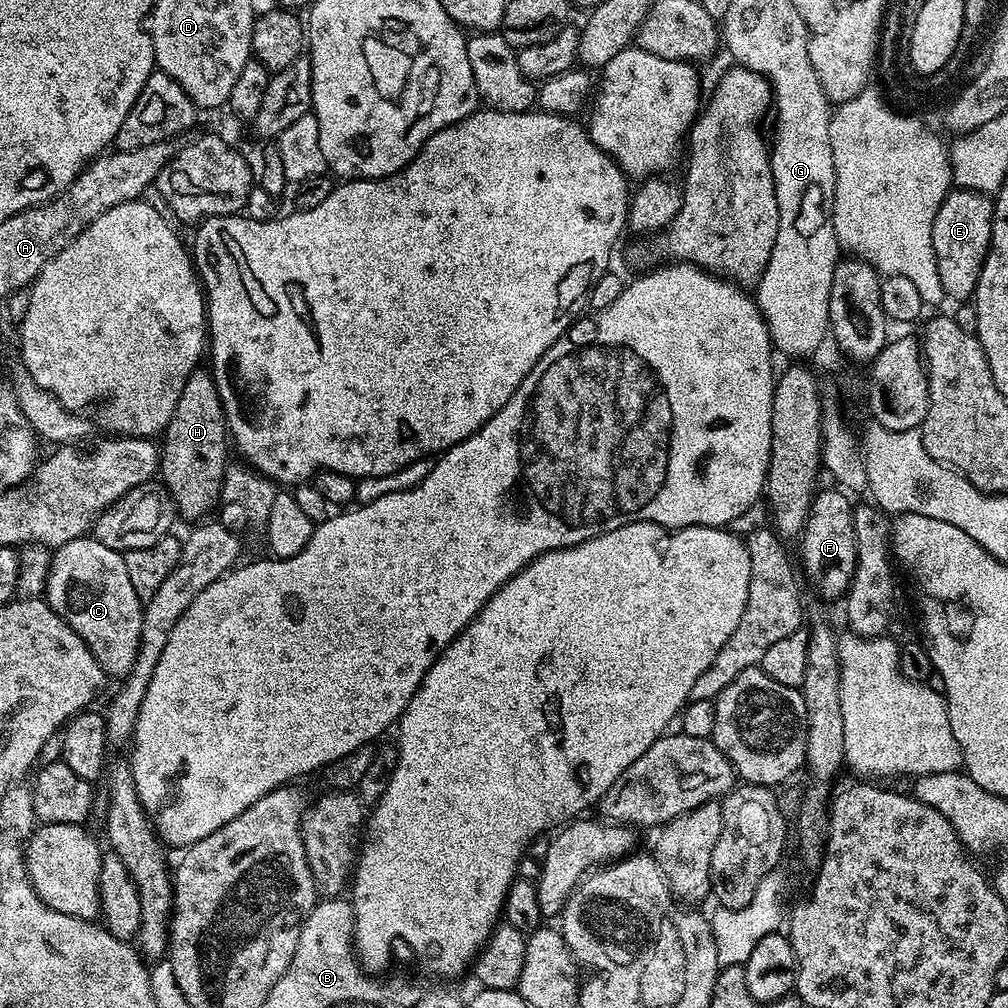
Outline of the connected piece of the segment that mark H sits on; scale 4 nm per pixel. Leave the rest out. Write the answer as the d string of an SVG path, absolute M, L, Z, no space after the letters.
M198 366L186 378L186 386L182 386L182 398L178 398L178 406L174 406L174 418L170 418L167 428L162 433L162 451L160 454L159 479L172 495L179 519L200 522L219 501L224 486L224 469L229 463L230 433L224 418L224 407L216 389L216 383L207 367Z

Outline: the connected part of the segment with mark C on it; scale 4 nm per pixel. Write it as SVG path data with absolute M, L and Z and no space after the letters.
M91 535L79 536L66 542L51 553L48 561L48 581L43 595L48 605L83 638L84 644L102 666L105 677L122 678L130 674L134 660L138 658L138 646L142 638L144 604L138 598L133 584L130 583L130 574L126 574L124 553L115 552L102 545Z

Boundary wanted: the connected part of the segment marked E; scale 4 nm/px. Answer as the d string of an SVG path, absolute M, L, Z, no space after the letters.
M963 190L949 191L942 206L938 206L932 235L934 258L938 262L938 278L942 278L942 290L949 301L968 302L975 297L978 278L992 241L993 207L993 201L985 193Z

